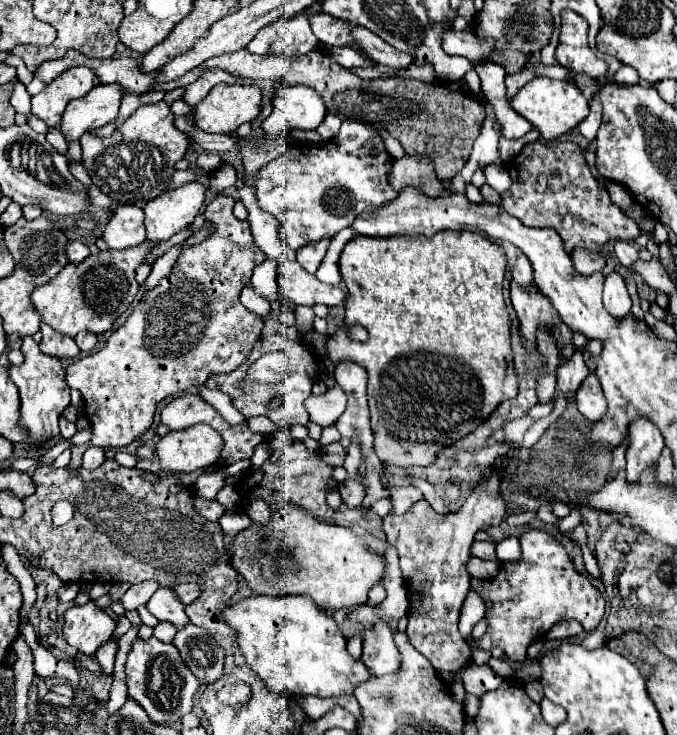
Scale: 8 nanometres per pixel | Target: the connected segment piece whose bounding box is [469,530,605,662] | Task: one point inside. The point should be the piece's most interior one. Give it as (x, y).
(527, 597)

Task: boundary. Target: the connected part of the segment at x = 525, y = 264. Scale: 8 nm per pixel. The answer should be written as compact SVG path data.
M519 256L515 268L511 270L511 276L513 276L513 282L517 282L517 286L523 286L523 290L531 290L531 288L535 288L531 262L529 262L525 256Z

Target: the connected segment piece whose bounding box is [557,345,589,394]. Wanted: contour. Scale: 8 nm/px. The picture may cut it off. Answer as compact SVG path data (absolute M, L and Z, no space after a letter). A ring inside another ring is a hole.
M587 345L577 350L569 362L565 362L563 366L557 368L557 392L567 394L567 392L573 392L581 386L583 378L589 374L589 368L585 366L583 357L586 349Z

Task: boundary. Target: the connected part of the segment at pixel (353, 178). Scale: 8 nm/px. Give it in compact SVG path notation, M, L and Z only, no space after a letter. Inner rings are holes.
M345 120L339 134L333 140L321 144L319 148L307 146L307 144L305 146L301 146L301 144L289 146L279 158L275 158L269 164L265 164L263 168L259 168L249 178L249 184L255 188L259 208L277 218L285 244L291 250L299 250L301 246L305 246L309 242L317 242L323 236L335 236L339 230L349 228L359 214L373 212L375 208L395 200L397 192L387 184L387 178L389 178L389 172L393 166L391 162L393 162L393 158L383 148L383 142L377 136L373 126ZM373 148L379 148L379 154L373 156Z

